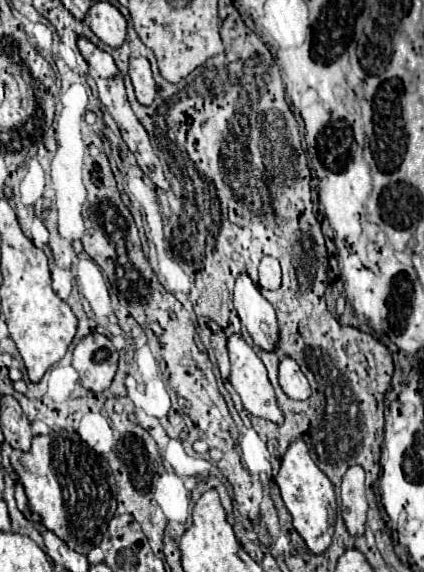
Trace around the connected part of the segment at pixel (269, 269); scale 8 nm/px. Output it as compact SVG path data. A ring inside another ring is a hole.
M263 257L259 265L259 287L261 289L279 289L281 287L281 267L277 259Z

